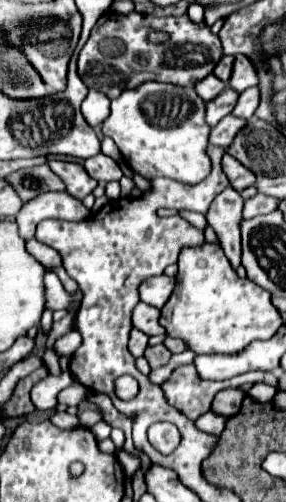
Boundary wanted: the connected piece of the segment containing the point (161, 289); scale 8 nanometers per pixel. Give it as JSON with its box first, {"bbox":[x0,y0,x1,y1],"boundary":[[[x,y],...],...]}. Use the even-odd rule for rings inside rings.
{"bbox":[139,276,175,308],"boundary":[[[157,276],[157,278],[149,278],[147,282],[141,284],[139,288],[139,296],[145,304],[151,304],[155,308],[163,308],[165,302],[169,300],[171,292],[173,292],[173,286],[175,286],[175,278],[169,278],[169,276]]]}

